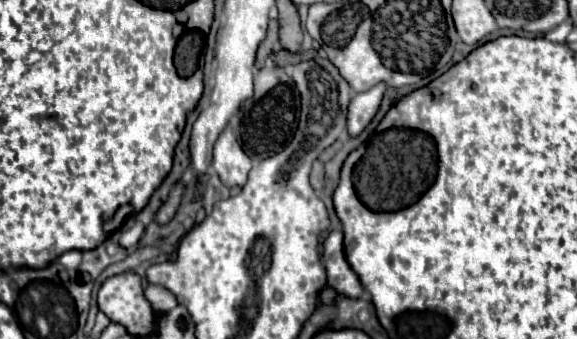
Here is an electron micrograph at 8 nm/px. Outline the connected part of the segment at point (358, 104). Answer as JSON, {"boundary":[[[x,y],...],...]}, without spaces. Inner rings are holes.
{"boundary":[[[376,84],[368,92],[360,92],[350,100],[350,106],[348,106],[348,132],[350,132],[350,136],[358,136],[370,124],[376,110],[380,108],[384,90],[386,90],[386,84]]]}

